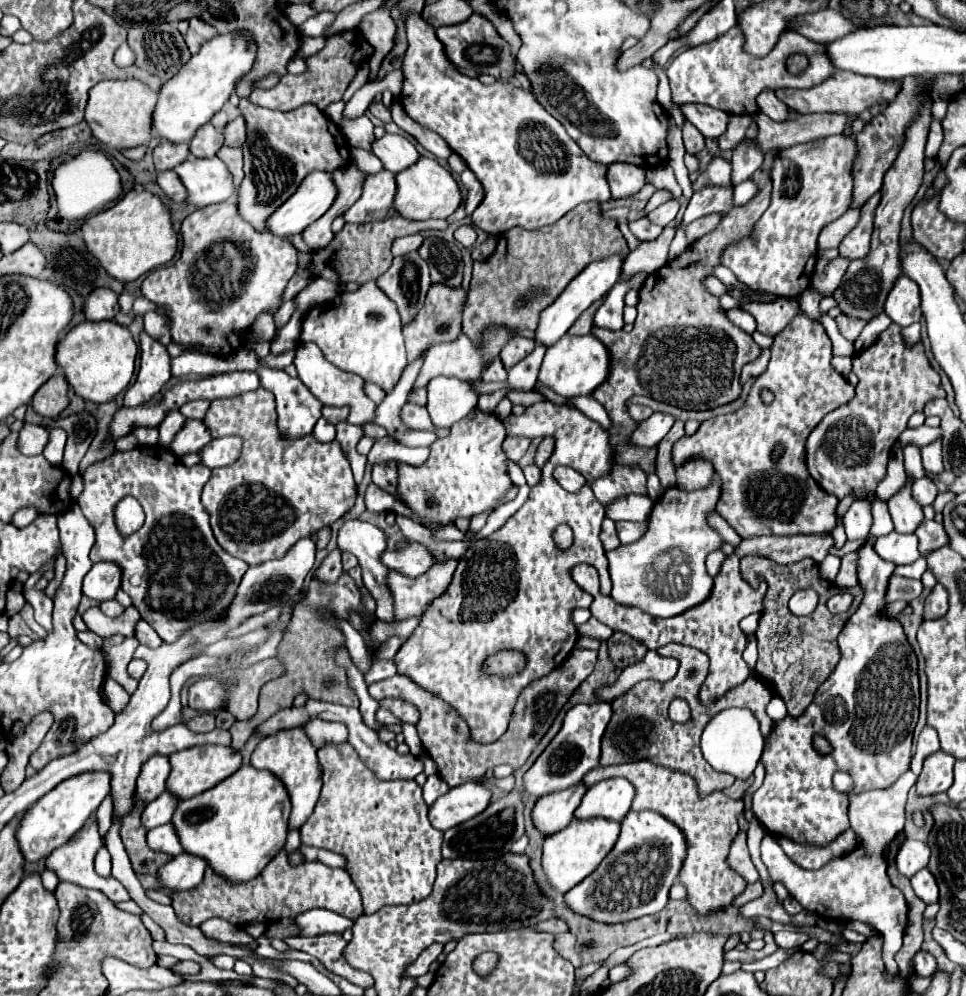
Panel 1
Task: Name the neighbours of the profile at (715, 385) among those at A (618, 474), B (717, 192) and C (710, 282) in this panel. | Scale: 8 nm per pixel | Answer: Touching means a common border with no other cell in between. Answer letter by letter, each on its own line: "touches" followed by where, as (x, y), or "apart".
A: touches (632, 465)
B: touches (729, 211)
C: touches (707, 289)

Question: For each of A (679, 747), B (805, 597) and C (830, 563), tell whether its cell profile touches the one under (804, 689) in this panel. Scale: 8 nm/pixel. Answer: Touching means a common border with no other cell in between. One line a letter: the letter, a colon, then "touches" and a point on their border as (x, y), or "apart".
A: touches (764, 683)
B: touches (814, 608)
C: touches (822, 576)

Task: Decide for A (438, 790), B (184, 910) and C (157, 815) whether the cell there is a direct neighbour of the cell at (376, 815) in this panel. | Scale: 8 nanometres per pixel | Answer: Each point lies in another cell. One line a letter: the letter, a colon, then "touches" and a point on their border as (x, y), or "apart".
A: touches (423, 798)
B: touches (356, 888)
C: apart

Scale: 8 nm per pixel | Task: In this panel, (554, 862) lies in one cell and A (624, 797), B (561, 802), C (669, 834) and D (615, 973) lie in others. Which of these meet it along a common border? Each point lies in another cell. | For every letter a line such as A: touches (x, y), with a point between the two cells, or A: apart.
A: touches (598, 816)
B: touches (560, 829)
C: touches (601, 860)
D: apart

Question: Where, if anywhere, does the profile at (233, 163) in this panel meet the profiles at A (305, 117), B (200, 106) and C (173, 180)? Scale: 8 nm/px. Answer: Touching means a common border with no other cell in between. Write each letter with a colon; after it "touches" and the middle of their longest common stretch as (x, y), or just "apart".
A: touches (242, 164)
B: apart
C: apart

